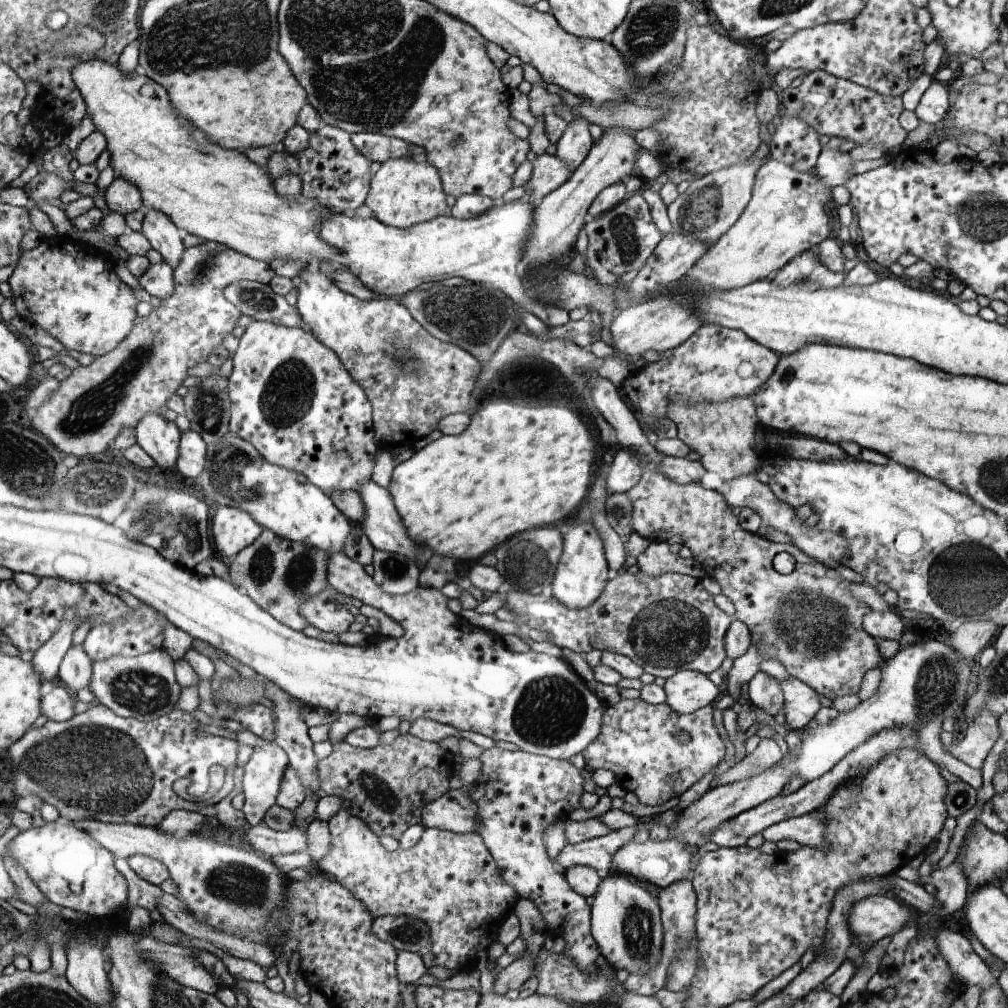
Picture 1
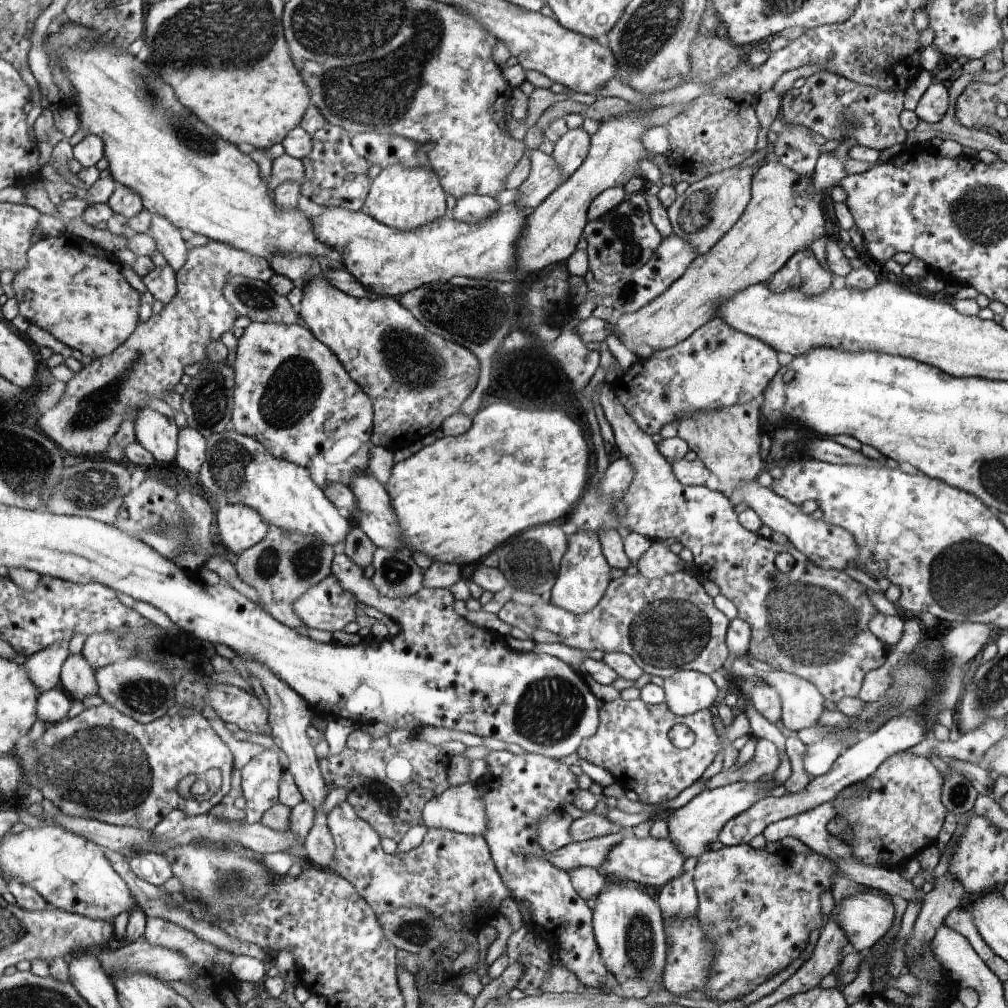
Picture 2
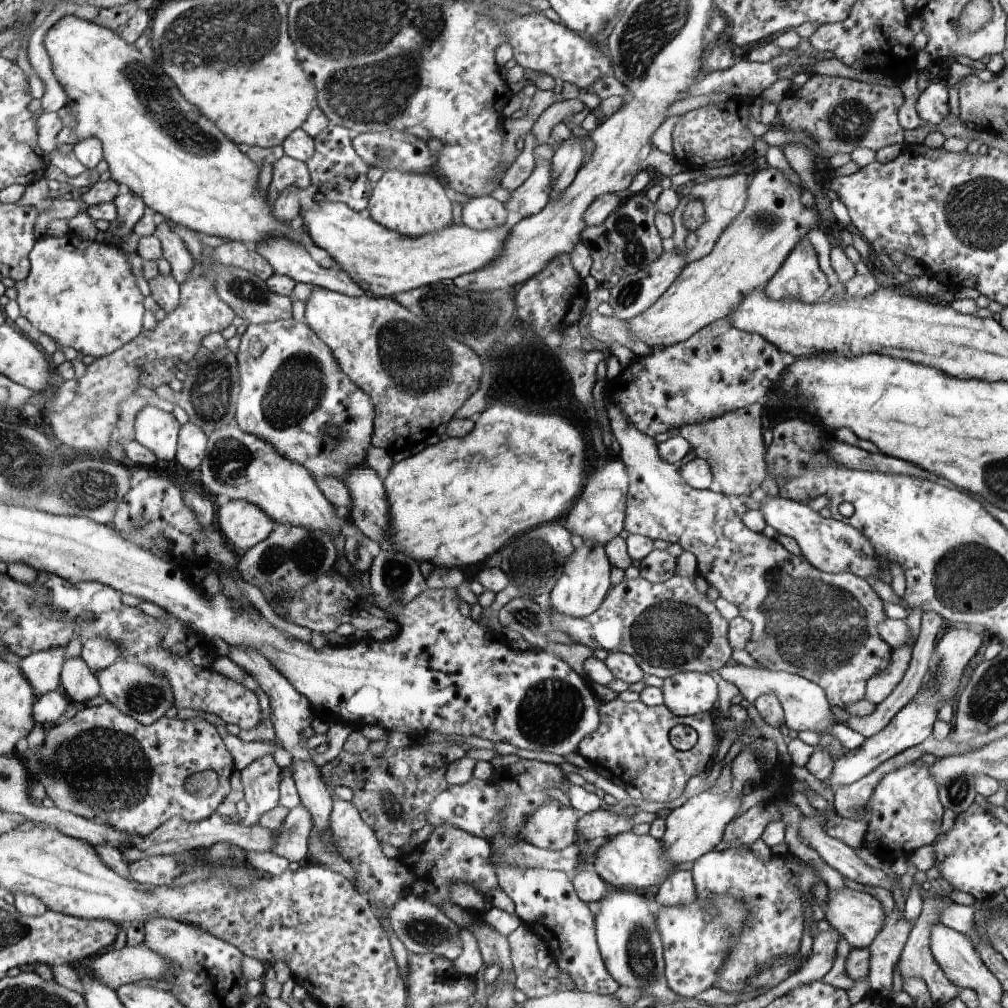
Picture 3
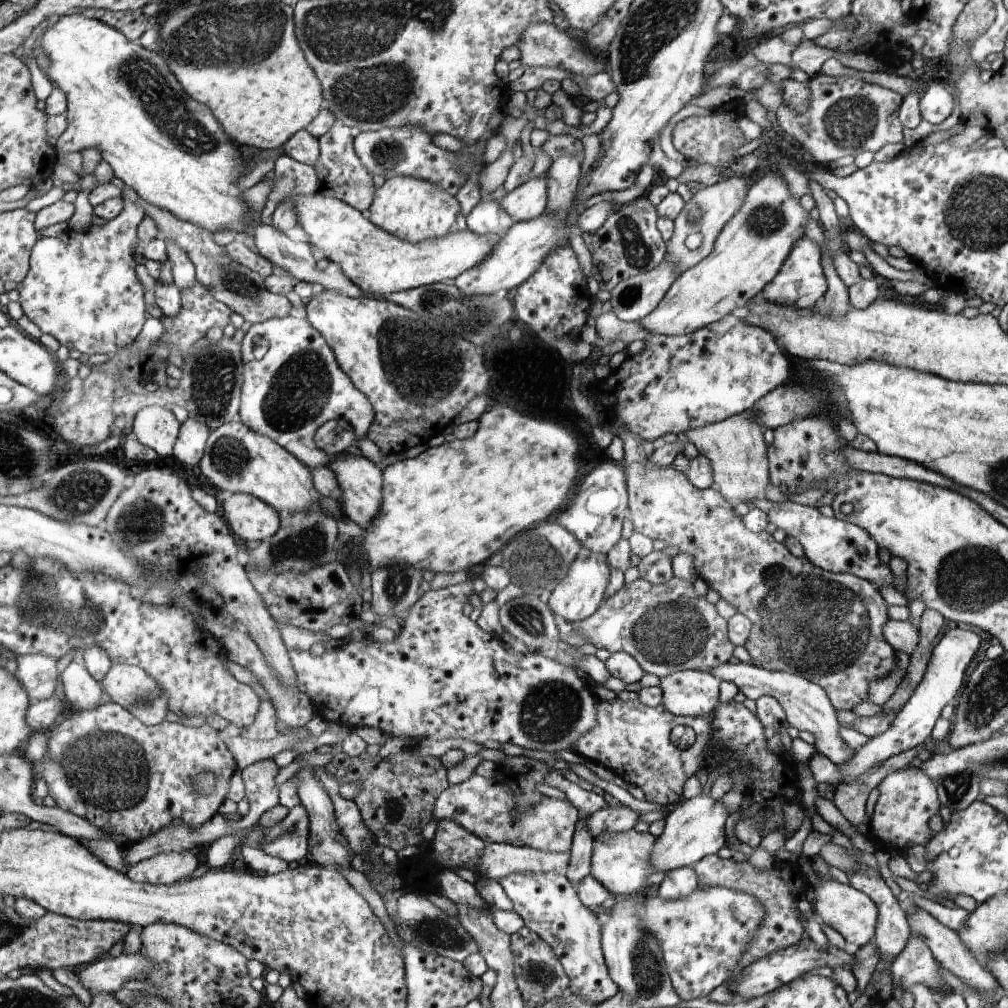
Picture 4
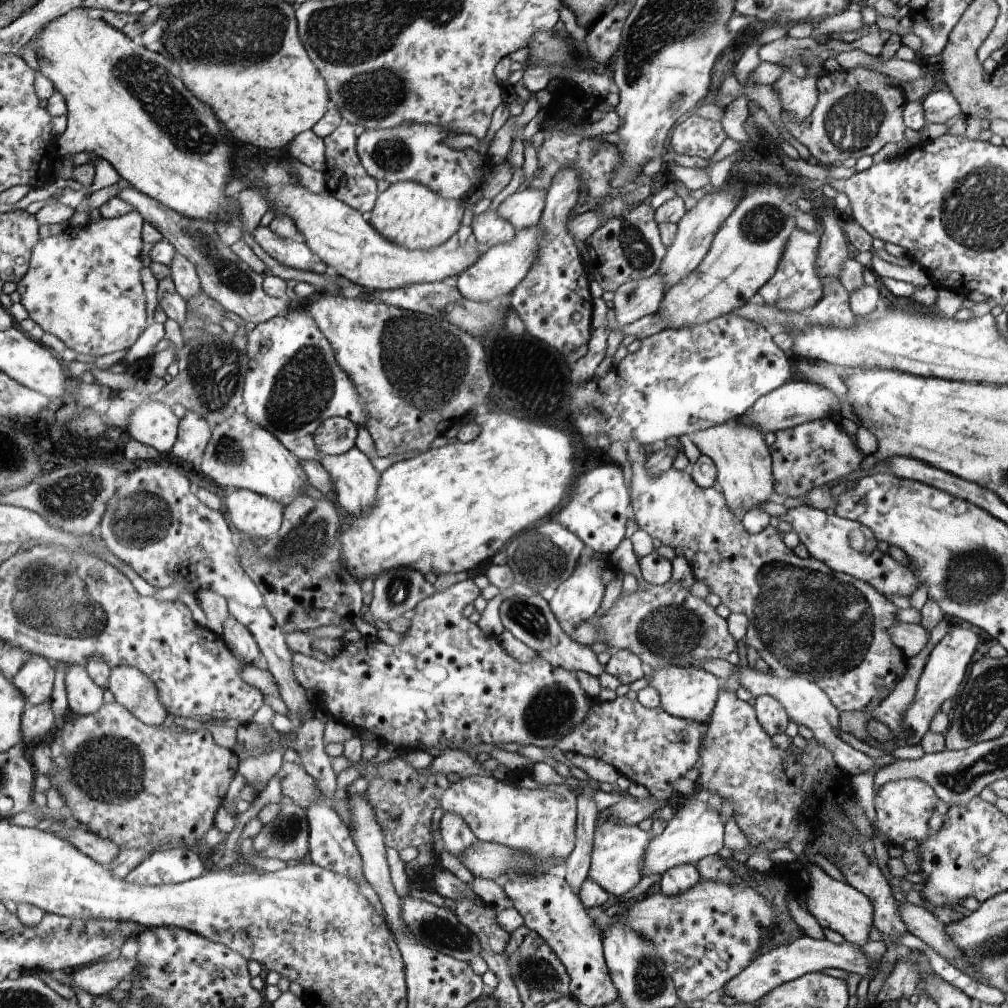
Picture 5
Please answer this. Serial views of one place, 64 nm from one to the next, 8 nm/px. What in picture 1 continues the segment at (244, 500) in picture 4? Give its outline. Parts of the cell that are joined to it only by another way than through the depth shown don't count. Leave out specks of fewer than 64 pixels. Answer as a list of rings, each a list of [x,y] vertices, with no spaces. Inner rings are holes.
[[[223,506],[213,516],[213,540],[215,540],[215,554],[221,558],[239,556],[245,548],[255,544],[265,528],[249,514],[247,510],[227,508]]]

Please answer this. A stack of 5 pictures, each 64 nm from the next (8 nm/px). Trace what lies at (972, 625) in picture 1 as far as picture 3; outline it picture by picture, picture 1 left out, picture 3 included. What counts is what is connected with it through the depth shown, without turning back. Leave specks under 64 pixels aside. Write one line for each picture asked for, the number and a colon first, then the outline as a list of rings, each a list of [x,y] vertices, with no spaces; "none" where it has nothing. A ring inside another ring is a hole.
2: [[[965,622],[955,626],[943,640],[943,648],[953,666],[965,666],[975,658],[985,644],[989,644],[991,632],[995,628],[981,622]]]
3: [[[967,624],[967,628],[963,628],[963,630],[945,632],[933,650],[937,654],[937,662],[935,662],[935,674],[929,678],[929,682],[925,682],[919,688],[919,692],[913,696],[913,700],[907,706],[903,706],[881,732],[877,732],[871,738],[865,738],[865,742],[859,748],[845,750],[843,756],[835,758],[831,774],[821,784],[831,792],[839,790],[841,786],[855,784],[861,778],[869,776],[881,762],[885,762],[891,756],[923,742],[929,734],[933,734],[933,724],[937,722],[935,714],[939,712],[939,708],[945,704],[947,698],[955,696],[955,688],[959,684],[961,672],[967,666],[967,662],[977,654],[981,642],[983,642],[983,628],[973,628],[971,624]]]

